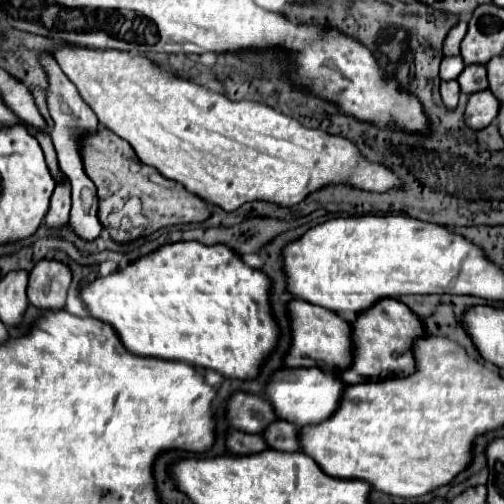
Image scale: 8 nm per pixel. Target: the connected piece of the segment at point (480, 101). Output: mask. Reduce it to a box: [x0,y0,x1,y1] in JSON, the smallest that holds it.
[465,89,499,129]

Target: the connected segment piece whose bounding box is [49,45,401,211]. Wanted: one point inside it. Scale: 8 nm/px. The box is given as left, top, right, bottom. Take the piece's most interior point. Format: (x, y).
(229, 152)

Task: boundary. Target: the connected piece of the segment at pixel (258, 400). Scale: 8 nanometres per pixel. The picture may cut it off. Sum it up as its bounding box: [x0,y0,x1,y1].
[229,393,279,435]

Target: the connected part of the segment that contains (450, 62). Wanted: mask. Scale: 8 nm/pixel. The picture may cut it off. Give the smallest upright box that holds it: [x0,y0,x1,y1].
[441,55,465,81]

